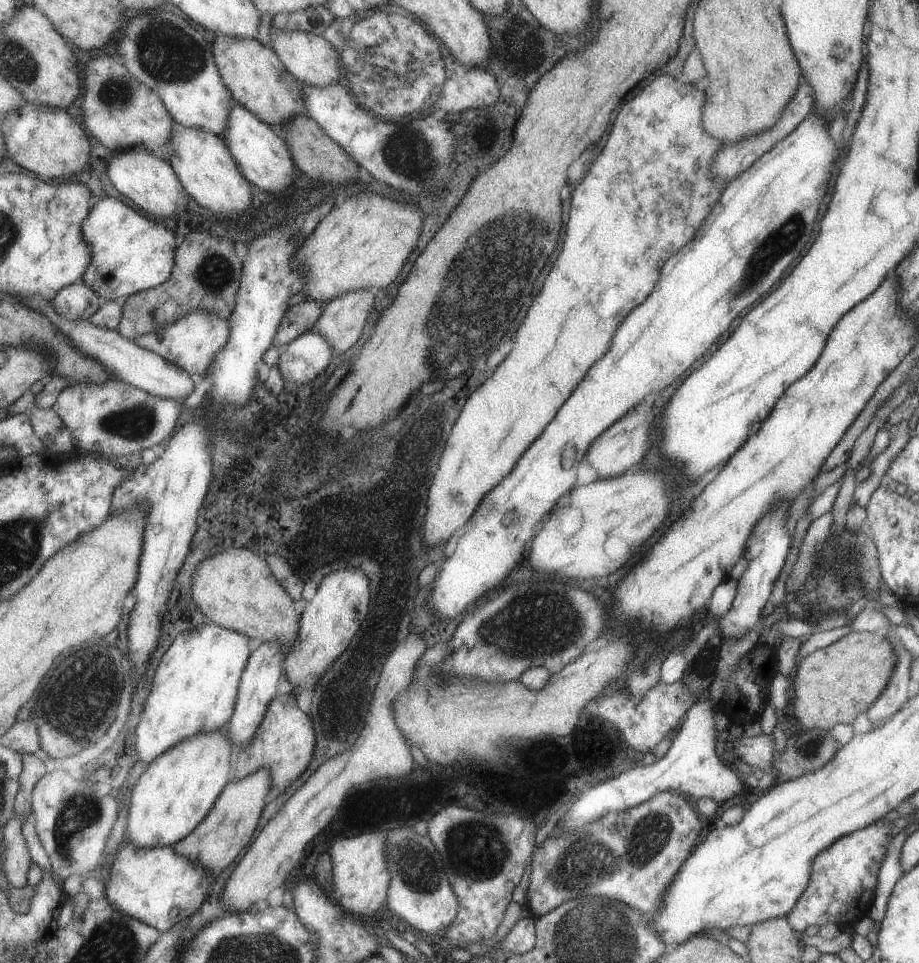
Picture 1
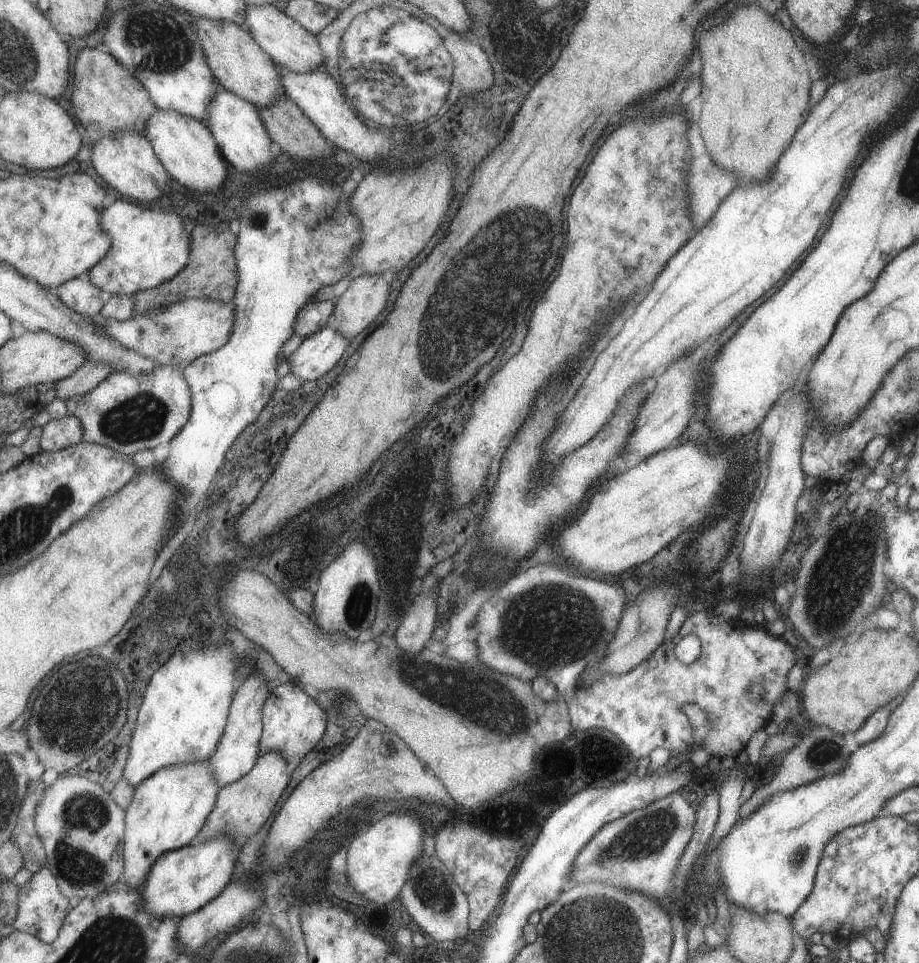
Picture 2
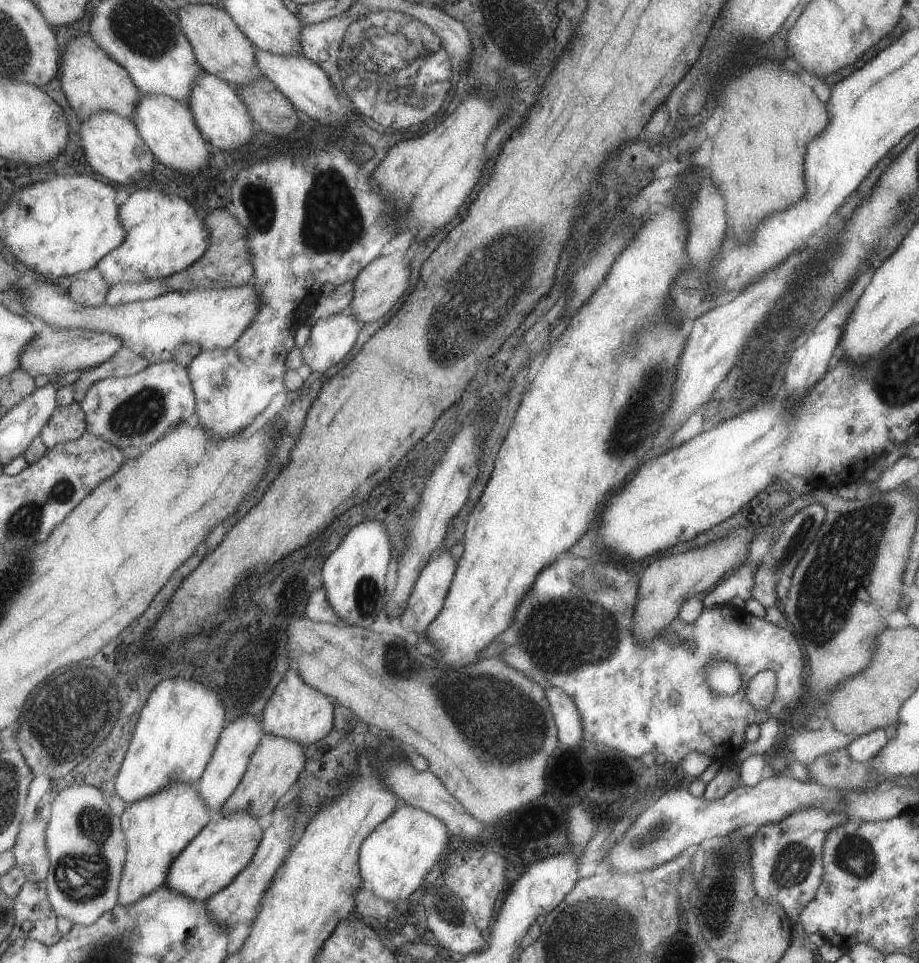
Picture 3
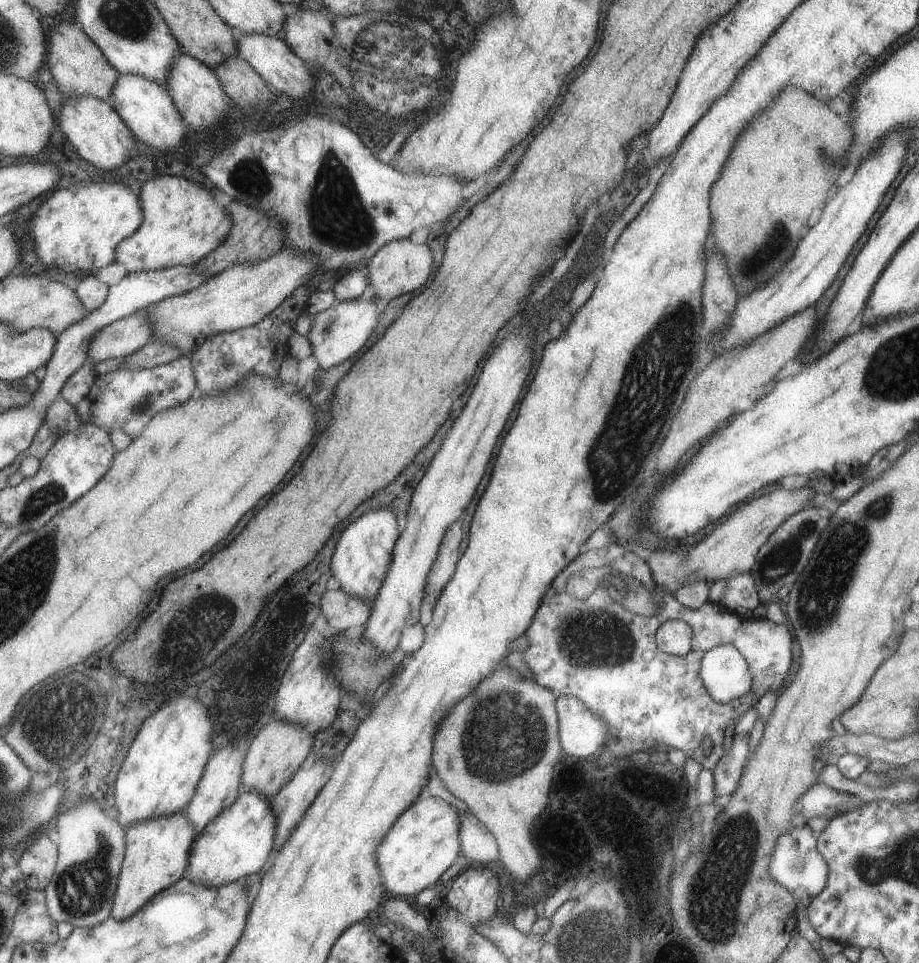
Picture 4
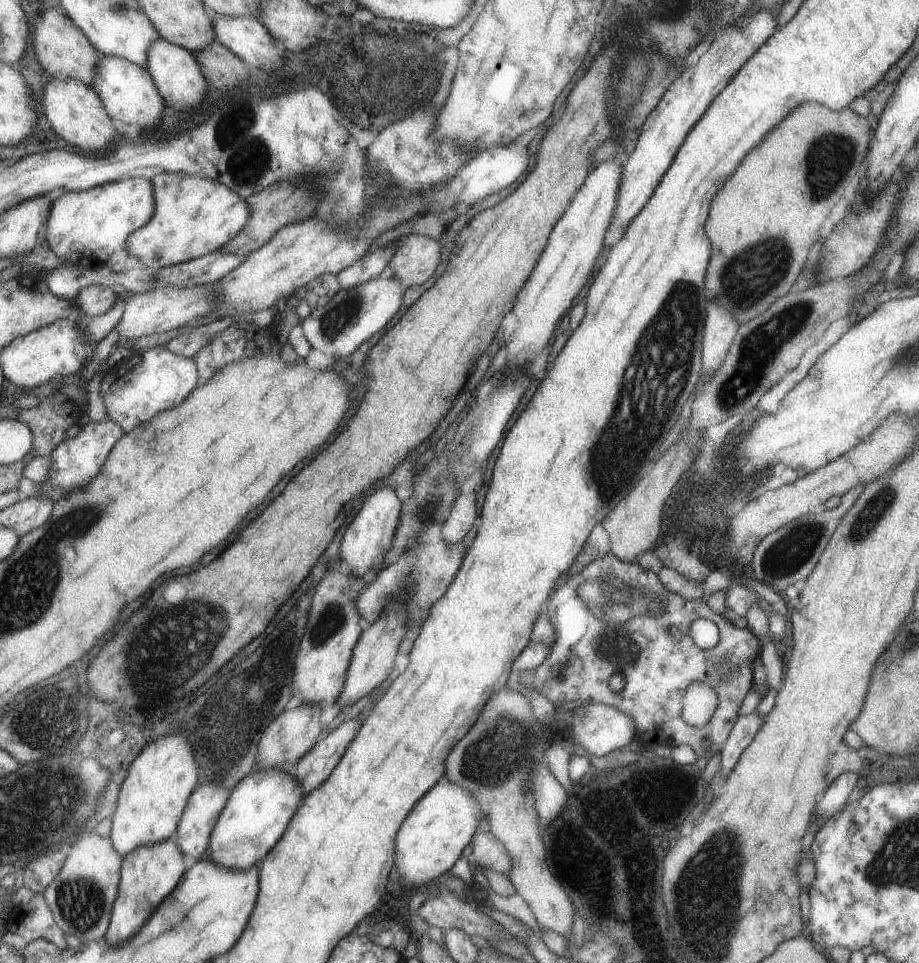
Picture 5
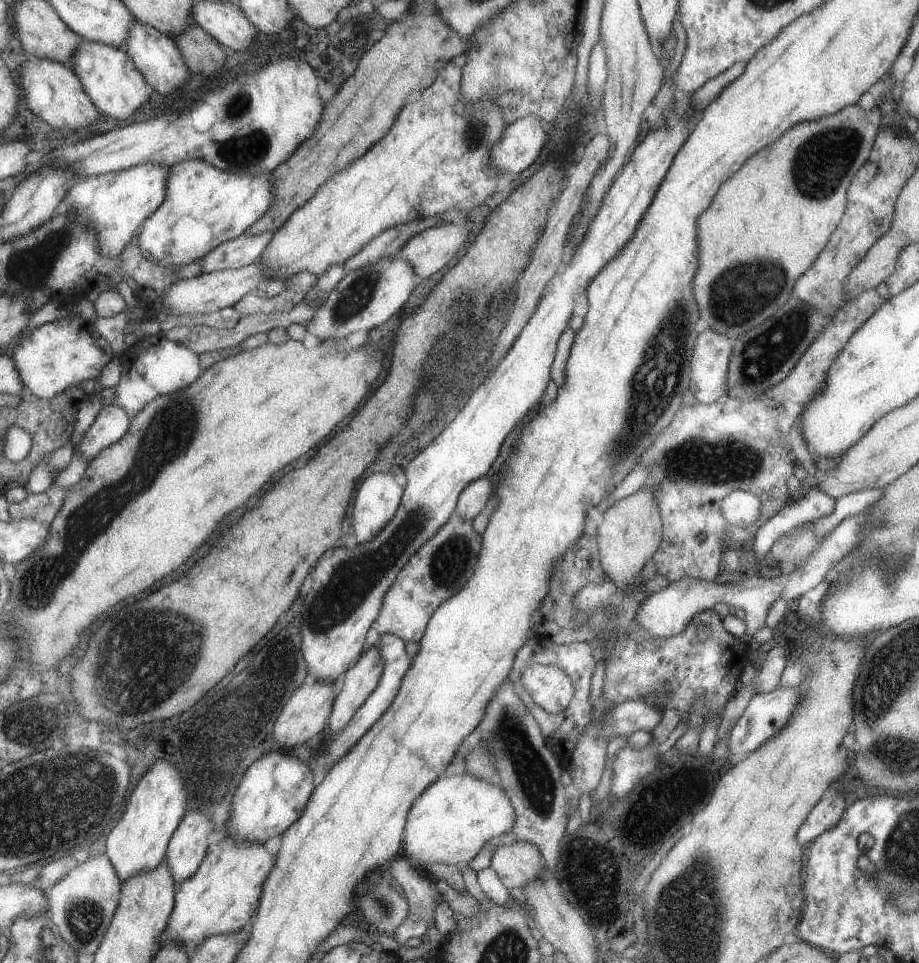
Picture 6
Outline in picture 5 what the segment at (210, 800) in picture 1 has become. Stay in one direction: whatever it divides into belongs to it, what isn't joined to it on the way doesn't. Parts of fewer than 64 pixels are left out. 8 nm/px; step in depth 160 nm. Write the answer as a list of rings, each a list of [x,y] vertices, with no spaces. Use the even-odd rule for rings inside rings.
[[[169,838],[161,842],[137,845],[122,858],[117,894],[112,904],[110,921],[103,936],[108,945],[120,945],[135,934],[154,908],[184,878],[186,870],[183,865],[183,856],[177,843],[173,838]]]

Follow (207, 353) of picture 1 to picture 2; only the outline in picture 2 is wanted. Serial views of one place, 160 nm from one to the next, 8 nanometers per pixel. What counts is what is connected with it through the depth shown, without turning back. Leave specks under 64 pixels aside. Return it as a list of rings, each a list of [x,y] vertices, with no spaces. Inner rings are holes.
[[[207,298],[185,299],[155,307],[124,321],[97,316],[94,323],[121,346],[152,358],[158,365],[171,365],[182,372],[194,358],[217,350],[227,342],[233,326],[233,309],[232,301],[224,303]]]

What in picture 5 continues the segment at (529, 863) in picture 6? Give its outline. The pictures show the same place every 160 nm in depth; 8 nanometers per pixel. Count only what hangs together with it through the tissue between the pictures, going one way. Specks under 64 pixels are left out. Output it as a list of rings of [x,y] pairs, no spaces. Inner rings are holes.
[[[475,831],[466,855],[477,865],[508,876],[510,869],[508,852],[504,849],[503,843],[491,834],[491,831]]]

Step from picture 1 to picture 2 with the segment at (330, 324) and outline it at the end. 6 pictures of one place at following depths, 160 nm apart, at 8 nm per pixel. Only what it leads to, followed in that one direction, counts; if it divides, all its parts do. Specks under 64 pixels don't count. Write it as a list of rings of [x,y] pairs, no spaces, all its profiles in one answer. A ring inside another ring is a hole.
[[[355,273],[345,291],[338,297],[334,297],[333,318],[336,318],[336,330],[339,331],[348,341],[356,334],[359,334],[365,326],[369,326],[375,316],[383,310],[385,298],[387,298],[389,286],[381,279],[381,275],[359,275]]]

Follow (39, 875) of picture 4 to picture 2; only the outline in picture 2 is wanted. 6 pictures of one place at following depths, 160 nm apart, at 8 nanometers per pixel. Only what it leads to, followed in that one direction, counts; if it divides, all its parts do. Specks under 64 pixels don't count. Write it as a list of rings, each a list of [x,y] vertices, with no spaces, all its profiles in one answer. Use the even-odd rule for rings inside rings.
[[[41,779],[28,780],[18,819],[10,836],[11,842],[22,854],[23,868],[32,874],[46,862],[44,846],[37,836],[33,822],[35,805],[43,794],[44,788]]]

